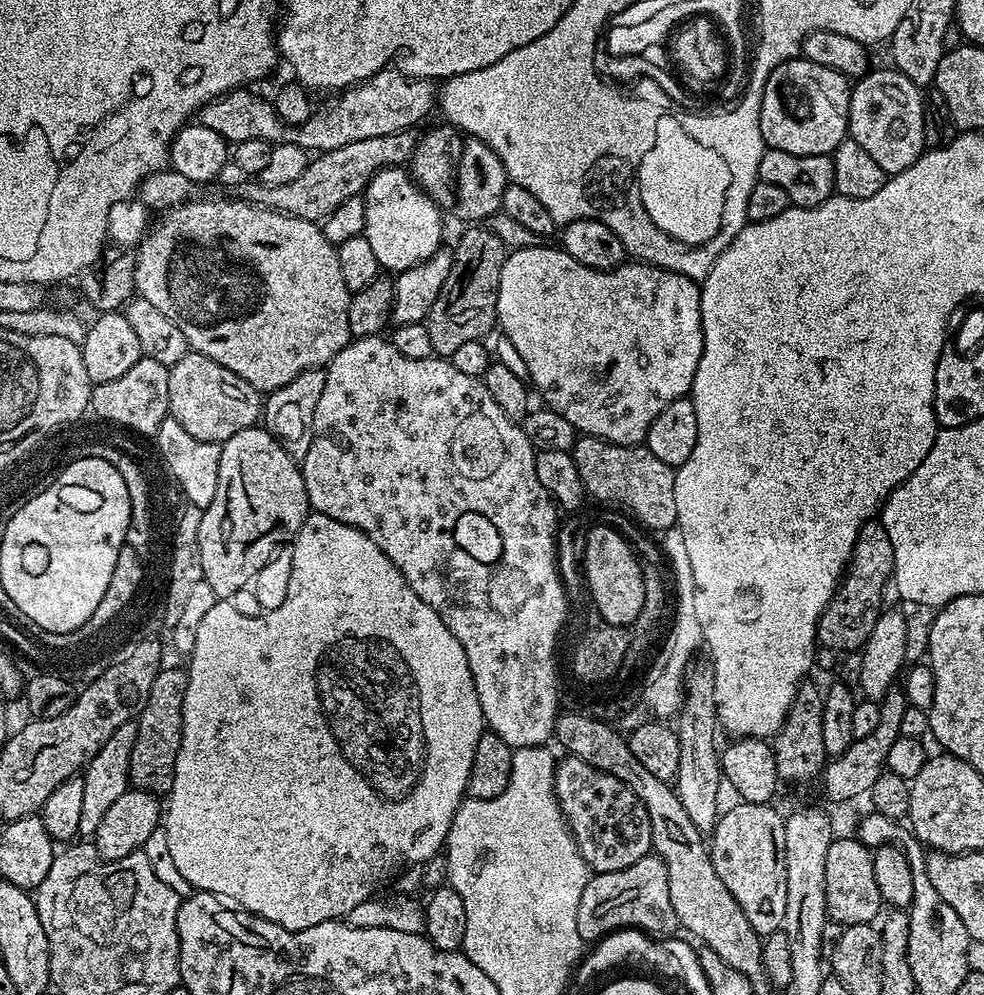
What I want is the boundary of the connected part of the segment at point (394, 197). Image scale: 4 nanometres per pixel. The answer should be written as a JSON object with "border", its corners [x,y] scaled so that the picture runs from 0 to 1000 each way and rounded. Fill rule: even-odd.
{"border":[[[410,168],[387,169],[382,178],[374,184],[368,194],[372,207],[371,227],[368,236],[376,243],[380,250],[380,259],[384,259],[387,270],[396,272],[398,275],[411,273],[414,269],[425,267],[433,263],[442,253],[448,252],[447,240],[451,237],[451,225],[447,222],[449,210],[436,194],[427,190],[426,185],[419,180],[418,176]]]}

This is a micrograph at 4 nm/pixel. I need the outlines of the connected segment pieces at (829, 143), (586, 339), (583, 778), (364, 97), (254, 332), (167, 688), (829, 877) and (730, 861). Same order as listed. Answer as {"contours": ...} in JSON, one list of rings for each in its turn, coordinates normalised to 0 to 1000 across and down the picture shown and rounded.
{"contours":[[[[816,58],[800,60],[783,74],[774,94],[772,108],[772,130],[777,146],[787,151],[799,151],[799,155],[819,155],[820,157],[840,157],[862,137],[862,112],[866,89],[861,76],[852,70],[831,66]]],[[[565,247],[517,252],[512,258],[510,279],[506,283],[504,320],[507,333],[516,338],[518,344],[522,344],[522,352],[526,352],[526,356],[530,356],[532,362],[535,363],[535,372],[539,372],[540,389],[544,393],[546,390],[553,397],[552,405],[567,416],[571,416],[571,420],[575,420],[575,424],[579,424],[579,428],[583,428],[586,435],[607,438],[622,446],[653,447],[658,443],[659,433],[665,420],[669,420],[669,416],[673,416],[673,412],[677,412],[681,404],[696,401],[702,395],[705,376],[713,360],[715,337],[713,336],[713,312],[711,311],[711,285],[702,281],[700,277],[653,263],[635,263],[629,269],[615,271],[596,267],[579,259],[579,255],[575,255]]],[[[574,759],[565,766],[563,794],[573,825],[603,877],[644,870],[663,856],[661,818],[657,818],[657,810],[652,810],[644,794],[628,782],[591,766],[591,762]]],[[[402,66],[390,68],[384,74],[380,74],[374,80],[367,82],[367,84],[360,84],[357,88],[349,89],[342,96],[346,97],[334,109],[329,109],[326,113],[325,110],[318,112],[313,121],[300,127],[294,127],[279,113],[275,99],[267,101],[266,97],[259,96],[256,90],[246,87],[240,89],[239,92],[232,92],[228,96],[221,96],[212,105],[207,106],[201,114],[201,121],[202,124],[213,127],[213,131],[226,135],[226,139],[237,146],[251,143],[254,139],[266,139],[277,147],[293,142],[324,155],[335,151],[343,151],[356,143],[368,143],[368,139],[384,139],[388,135],[400,135],[401,133],[422,130],[424,128],[422,125],[426,121],[433,120],[435,112],[438,109],[442,110],[445,105],[445,88],[440,81],[413,76]]],[[[200,199],[189,205],[181,205],[166,214],[163,225],[155,224],[140,248],[137,250],[138,267],[135,271],[135,286],[137,292],[148,304],[152,304],[173,324],[179,325],[181,332],[189,336],[192,351],[203,354],[209,360],[230,368],[230,372],[238,372],[242,380],[250,380],[254,388],[258,388],[266,396],[271,396],[291,388],[295,380],[303,380],[316,370],[329,370],[356,344],[353,328],[353,310],[356,294],[352,283],[348,283],[348,267],[343,267],[342,246],[335,244],[329,238],[328,228],[320,221],[308,221],[292,217],[286,213],[276,213],[262,205],[254,205],[251,201],[206,201]]],[[[164,670],[161,681],[157,681],[157,689],[152,689],[152,702],[148,702],[148,710],[138,724],[140,738],[132,758],[130,782],[133,791],[155,798],[169,798],[177,790],[177,766],[185,746],[185,706],[191,688],[191,677],[186,670],[171,670]]],[[[865,839],[847,843],[839,859],[839,911],[840,924],[850,925],[853,929],[886,929],[889,921],[895,920],[896,906],[892,898],[892,885],[888,883],[887,853],[882,852],[875,844]]],[[[784,807],[748,809],[731,821],[727,832],[722,837],[722,855],[726,874],[730,874],[730,882],[734,882],[734,890],[746,898],[746,907],[754,911],[754,919],[758,919],[758,927],[766,931],[766,935],[773,943],[784,937],[796,934],[799,923],[799,834],[798,821],[792,820],[785,813]]]]}

